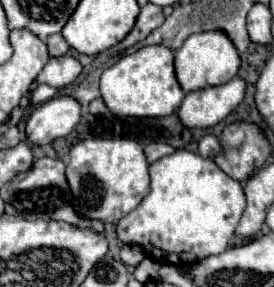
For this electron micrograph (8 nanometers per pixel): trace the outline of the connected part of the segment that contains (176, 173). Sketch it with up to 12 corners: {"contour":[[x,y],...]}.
{"contour":[[190,150],[150,164],[124,244],[188,266],[228,248],[240,182]]}

